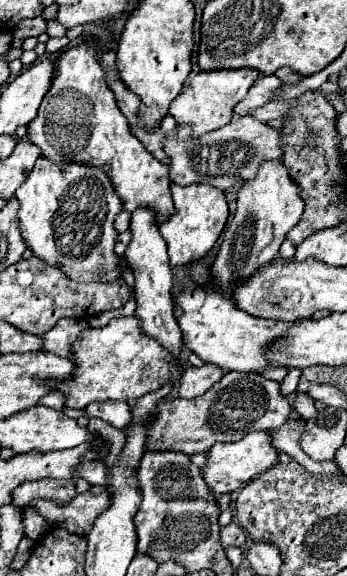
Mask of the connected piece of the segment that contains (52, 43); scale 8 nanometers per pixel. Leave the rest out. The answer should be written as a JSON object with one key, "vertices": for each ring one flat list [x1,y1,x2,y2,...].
{"vertices":[[63,36,63,38,49,38,49,42,47,42,47,54,59,54,67,46,69,46,69,38,67,36]]}

